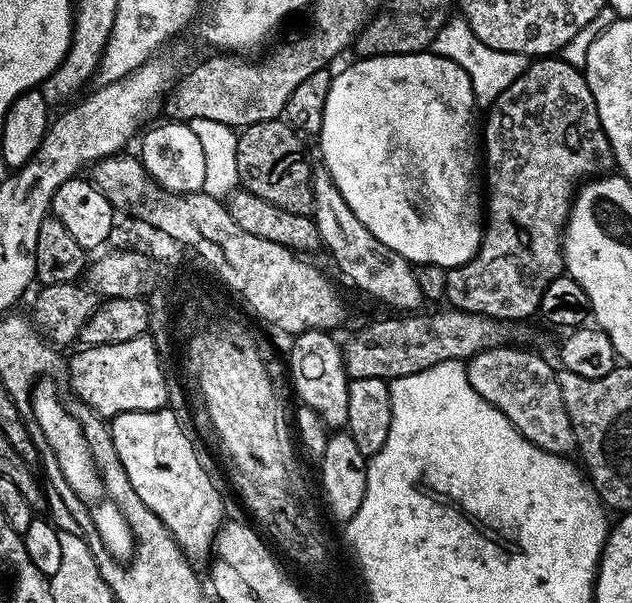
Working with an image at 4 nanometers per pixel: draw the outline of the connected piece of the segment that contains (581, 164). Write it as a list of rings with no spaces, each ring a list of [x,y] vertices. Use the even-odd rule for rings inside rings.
[[[550,55],[530,60],[529,66],[488,106],[485,117],[485,137],[483,133],[483,189],[487,194],[487,205],[493,208],[493,229],[486,228],[481,235],[481,246],[477,248],[477,254],[467,263],[449,270],[447,275],[447,291],[445,301],[452,308],[462,309],[468,313],[478,313],[484,317],[494,317],[504,321],[525,321],[529,316],[536,314],[541,307],[543,291],[547,291],[556,277],[563,273],[563,230],[569,221],[569,208],[573,206],[573,198],[579,186],[586,179],[604,177],[612,174],[615,169],[613,148],[607,139],[607,135],[601,126],[599,111],[595,107],[595,99],[591,95],[591,87],[587,83],[584,72],[578,66],[561,60],[560,56]]]

